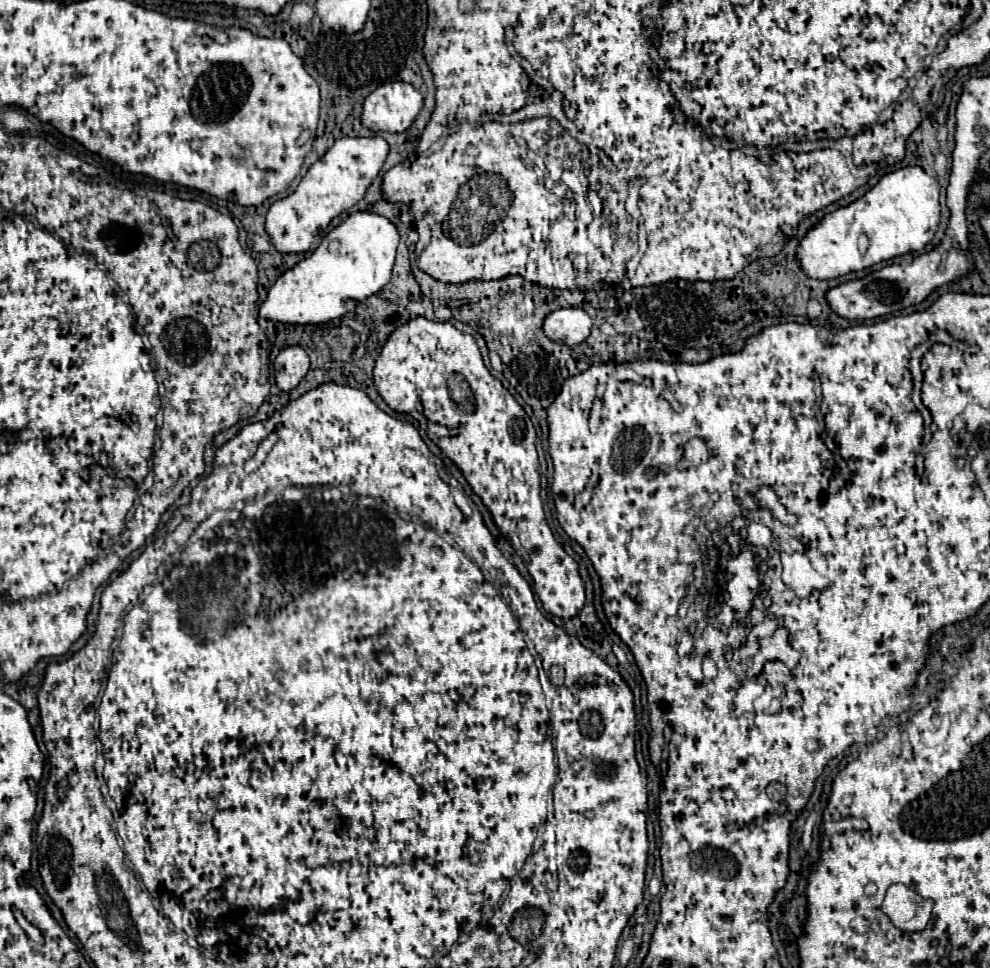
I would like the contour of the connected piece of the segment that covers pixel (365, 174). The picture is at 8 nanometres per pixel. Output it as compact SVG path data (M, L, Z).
M341 137L333 147L315 161L297 189L275 201L267 211L265 229L271 237L271 243L281 253L305 253L315 241L319 229L327 229L329 221L351 209L357 201L363 199L369 185L375 181L379 169L385 163L389 145L383 137Z

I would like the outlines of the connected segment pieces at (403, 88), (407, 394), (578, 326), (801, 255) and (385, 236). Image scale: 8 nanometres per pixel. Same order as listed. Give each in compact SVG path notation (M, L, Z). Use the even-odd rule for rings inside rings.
M395 81L377 87L363 103L361 121L371 131L403 133L423 107L423 93L409 83Z
M417 317L401 327L397 327L385 347L381 349L375 371L373 371L375 387L385 403L397 413L413 415L419 425L427 431L427 423L441 423L449 429L459 429L459 451L469 451L465 457L459 453L459 459L453 461L461 467L463 461L469 463L467 483L473 491L483 499L485 507L491 511L495 525L499 531L509 537L515 551L525 559L525 565L533 577L535 591L543 603L543 609L561 617L575 617L585 605L585 583L579 575L579 565L565 553L565 549L555 541L543 513L543 503L539 497L539 461L535 451L535 427L523 407L515 401L515 397L495 379L485 367L477 341L473 335L455 329L449 321L429 321L425 317Z
M563 307L543 319L543 331L551 341L573 347L589 337L591 317L579 307Z
M901 167L893 173L887 173L879 179L875 187L871 187L863 197L857 201L835 209L833 213L827 213L823 219L817 221L815 227L811 227L805 237L797 245L797 259L803 269L803 273L811 279L835 279L841 275L847 275L851 271L859 271L863 267L877 265L881 261L893 259L897 255L909 253L909 251L921 251L935 235L939 225L939 185L937 181L927 175L921 167ZM865 235L869 245L863 253L859 249L859 237Z
M357 211L351 213L339 227L335 227L331 233L327 233L321 241L321 245L303 261L299 261L293 269L285 271L275 285L269 289L267 299L259 307L259 317L271 319L271 321L281 321L281 323L327 323L331 319L337 319L345 315L347 311L355 309L355 305L377 291L381 291L383 285L389 283L391 279L391 269L395 261L395 249L399 243L399 233L397 227L387 219L377 213L369 211Z

